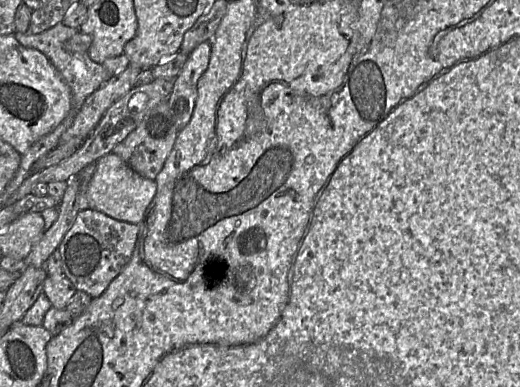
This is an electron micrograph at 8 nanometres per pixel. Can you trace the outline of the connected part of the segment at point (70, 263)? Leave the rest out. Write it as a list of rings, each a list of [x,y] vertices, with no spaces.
[[[92,208],[79,210],[57,249],[64,276],[77,290],[86,292],[92,298],[99,297],[130,261],[138,231],[138,224],[116,220]]]

